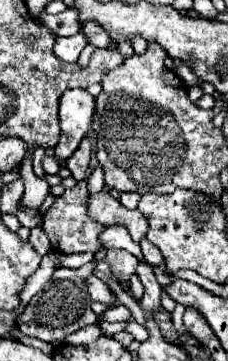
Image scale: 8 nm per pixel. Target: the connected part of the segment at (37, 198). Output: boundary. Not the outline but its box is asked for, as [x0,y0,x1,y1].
[21,155,49,209]

